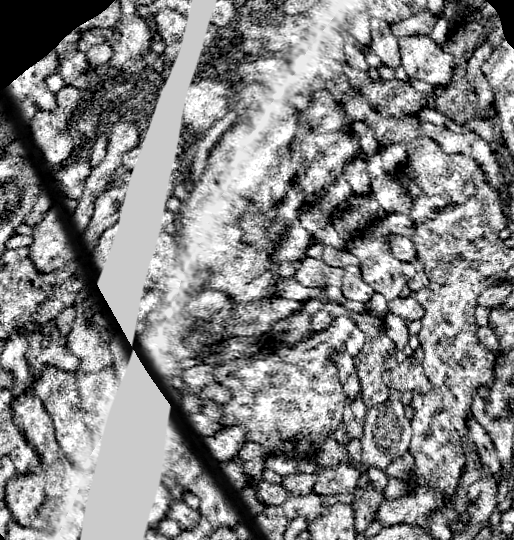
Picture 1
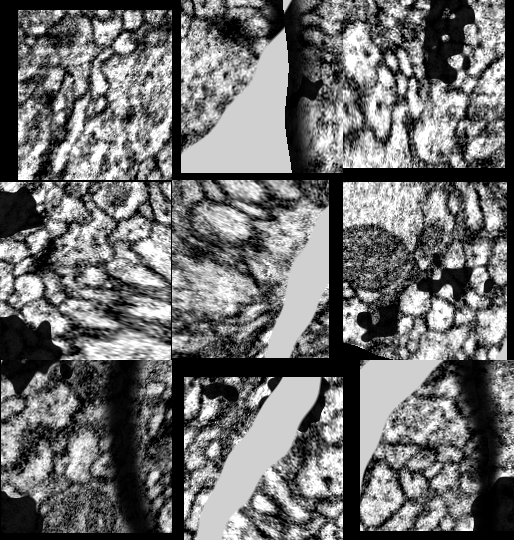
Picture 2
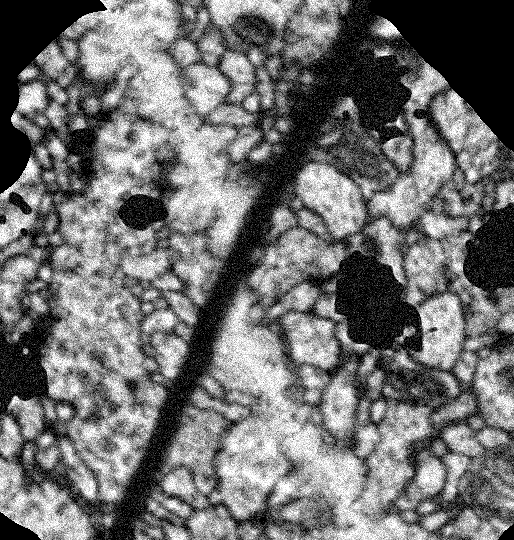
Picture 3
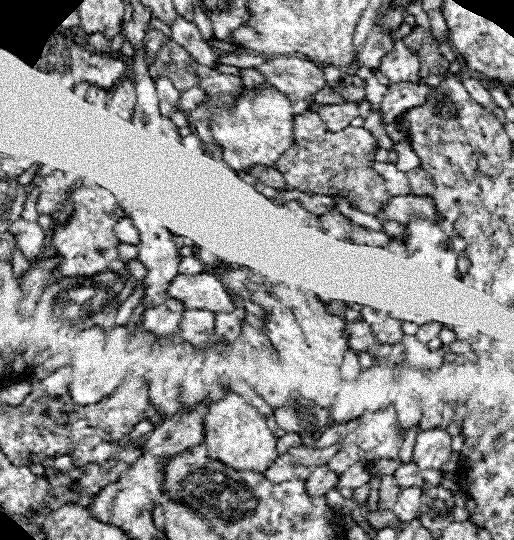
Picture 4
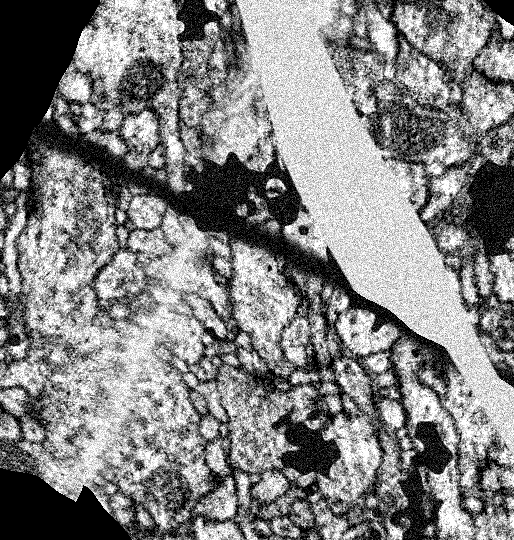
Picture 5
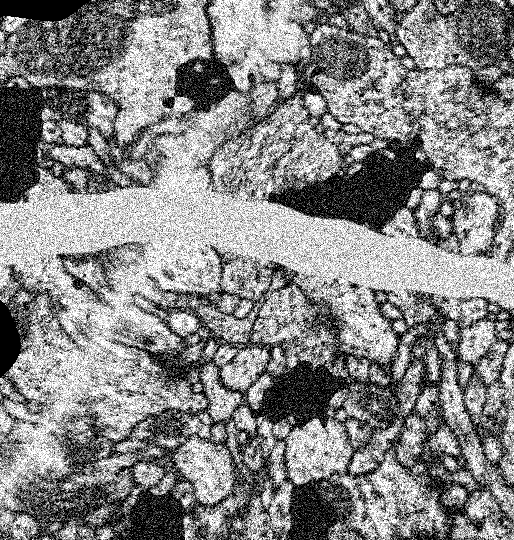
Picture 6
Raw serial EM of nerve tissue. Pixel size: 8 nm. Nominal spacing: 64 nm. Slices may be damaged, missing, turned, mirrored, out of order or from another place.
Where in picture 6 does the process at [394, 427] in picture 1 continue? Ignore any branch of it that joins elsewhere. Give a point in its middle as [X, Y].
[474, 342]

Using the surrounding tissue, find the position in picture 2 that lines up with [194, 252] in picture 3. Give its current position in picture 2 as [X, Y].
[99, 227]

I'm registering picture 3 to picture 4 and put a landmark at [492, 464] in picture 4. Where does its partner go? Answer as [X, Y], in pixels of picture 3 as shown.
[130, 188]

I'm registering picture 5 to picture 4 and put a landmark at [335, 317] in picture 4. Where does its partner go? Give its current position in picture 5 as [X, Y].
[250, 329]

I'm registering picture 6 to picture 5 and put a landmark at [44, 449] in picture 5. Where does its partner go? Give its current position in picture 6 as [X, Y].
[462, 66]

